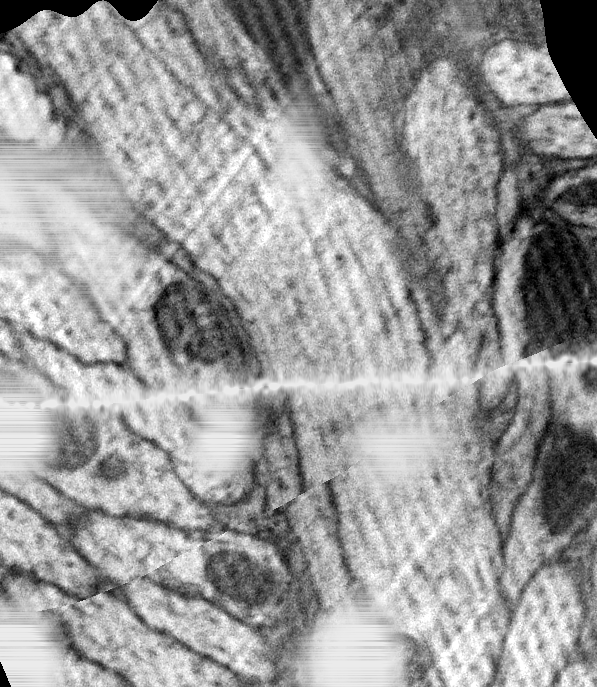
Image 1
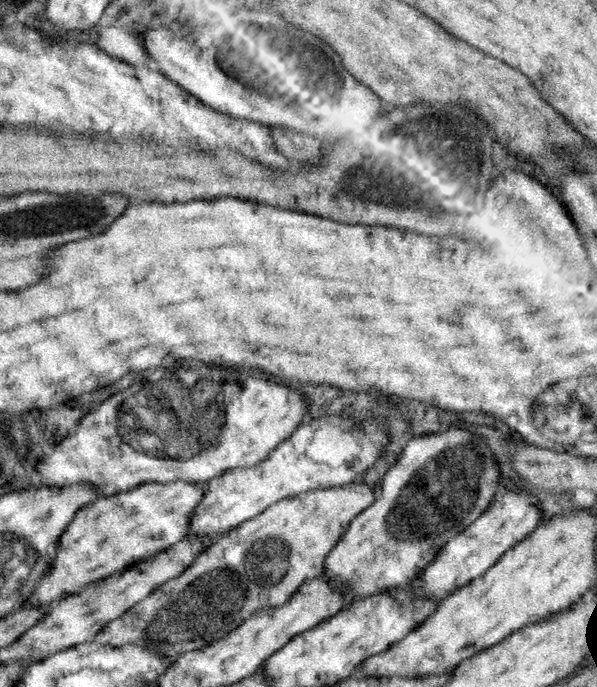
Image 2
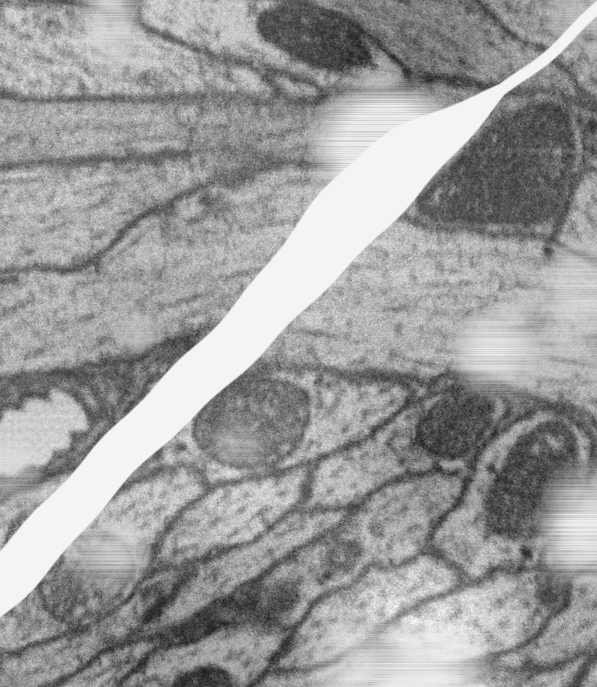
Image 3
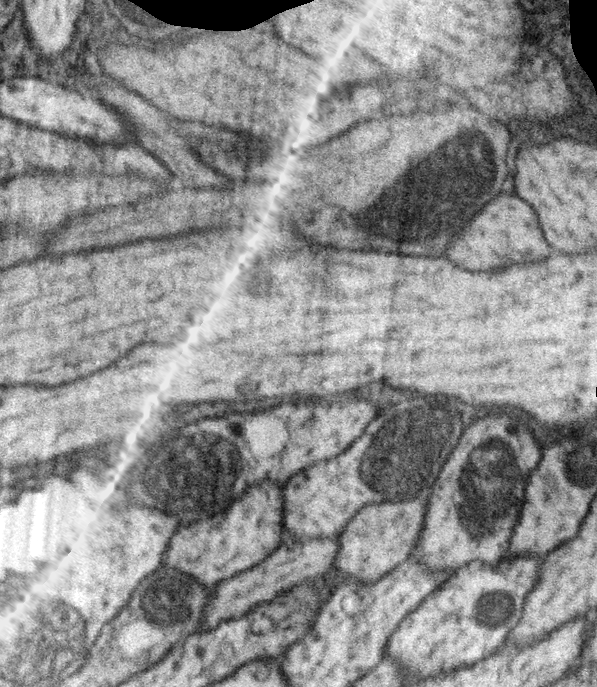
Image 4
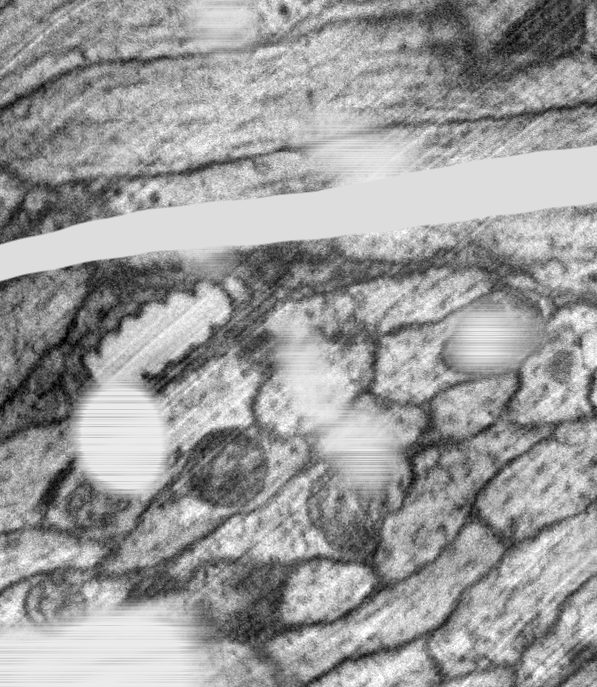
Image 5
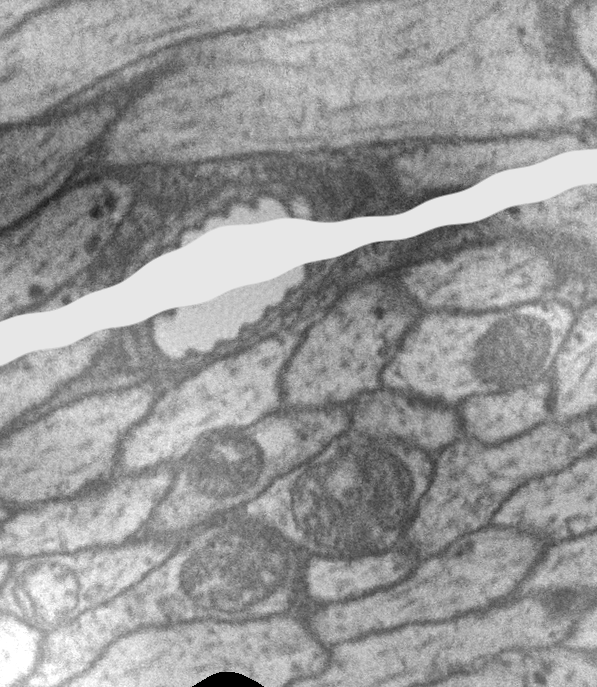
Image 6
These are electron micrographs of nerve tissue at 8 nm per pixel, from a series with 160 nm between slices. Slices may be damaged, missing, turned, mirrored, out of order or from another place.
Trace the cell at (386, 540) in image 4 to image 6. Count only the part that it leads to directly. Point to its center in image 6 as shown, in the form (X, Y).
(490, 419)

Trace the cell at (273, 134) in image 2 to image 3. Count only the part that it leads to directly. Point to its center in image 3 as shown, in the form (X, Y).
(294, 90)

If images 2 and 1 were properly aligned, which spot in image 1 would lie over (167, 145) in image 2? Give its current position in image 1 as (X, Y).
(444, 219)

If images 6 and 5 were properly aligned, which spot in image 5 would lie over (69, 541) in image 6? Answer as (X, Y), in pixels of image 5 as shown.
(79, 550)

